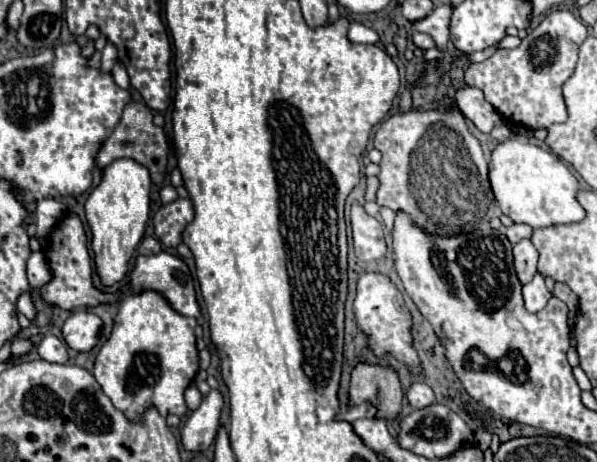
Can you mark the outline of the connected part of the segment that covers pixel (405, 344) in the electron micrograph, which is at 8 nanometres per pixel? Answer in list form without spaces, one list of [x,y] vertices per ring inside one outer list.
[[[378,273],[362,275],[362,279],[358,281],[358,293],[356,293],[354,309],[356,309],[358,325],[364,333],[368,333],[370,347],[374,349],[376,355],[382,357],[384,353],[392,353],[398,361],[404,361],[406,365],[410,365],[414,373],[420,373],[418,355],[412,347],[412,337],[410,337],[412,321],[410,321],[408,309],[404,307],[400,291],[394,287],[394,283],[388,277],[378,275]]]

